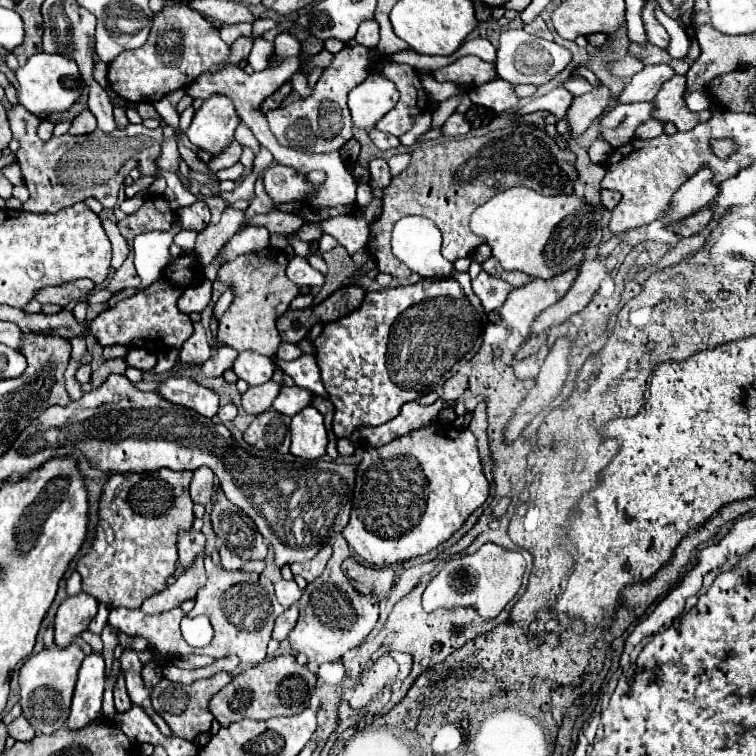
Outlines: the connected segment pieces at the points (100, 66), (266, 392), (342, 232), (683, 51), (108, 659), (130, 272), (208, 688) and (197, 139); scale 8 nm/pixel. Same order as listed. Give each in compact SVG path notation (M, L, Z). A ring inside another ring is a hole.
M102 61L95 63L93 77L103 88L106 88L109 84L107 79L107 71L108 65L106 63Z
M265 382L261 386L251 386L243 398L241 398L241 406L247 414L263 414L265 410L271 408L273 398L279 394L279 384L275 382Z
M351 214L347 216L335 216L325 222L321 222L321 228L335 236L341 246L347 248L349 254L355 254L359 248L367 244L367 234L369 234L369 224L365 218L353 218Z
M657 8L657 18L659 18L659 22L663 24L663 26L667 26L667 32L669 32L669 36L671 36L671 44L667 46L667 52L669 52L669 56L671 58L677 59L686 59L687 58L687 48L689 48L689 38L687 38L687 34L685 34L685 30L677 24L677 22L673 22L671 18L667 18L659 8Z
M105 624L103 632L101 632L101 640L103 640L104 644L103 656L106 666L105 673L107 677L110 677L114 658L113 651L115 649L115 644L119 642L119 638L117 638L117 630L115 630L111 624Z
M129 254L127 260L121 264L121 268L115 272L115 276L107 288L111 292L119 292L123 288L139 288L139 286L141 286L141 280L139 280L135 266L133 266L133 254Z
M219 672L207 680L195 680L189 686L175 684L167 678L161 678L159 684L151 688L151 704L153 704L153 710L169 724L169 728L173 730L175 736L179 736L183 740L193 740L197 734L209 732L213 714L207 710L207 704L229 682L231 682L231 676L227 672Z
M213 96L203 102L201 110L195 112L191 126L185 136L211 156L219 156L233 142L233 132L239 124L233 104L225 96Z

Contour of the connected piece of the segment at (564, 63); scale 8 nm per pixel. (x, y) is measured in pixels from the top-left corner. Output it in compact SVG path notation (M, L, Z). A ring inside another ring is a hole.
M513 28L513 30L501 32L499 50L497 50L497 72L503 80L507 80L511 84L533 84L533 86L547 84L561 70L565 70L571 64L571 60L573 60L573 56L567 48L563 48L555 42L547 42L539 36L527 34L523 28Z

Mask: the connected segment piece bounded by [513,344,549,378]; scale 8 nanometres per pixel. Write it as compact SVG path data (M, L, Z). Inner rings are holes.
M543 344L537 354L529 356L529 358L525 358L525 360L515 362L515 364L513 364L513 372L517 374L517 378L535 378L535 376L537 376L537 370L541 368L541 362L543 362L545 356L547 356L547 352L549 352L549 348Z

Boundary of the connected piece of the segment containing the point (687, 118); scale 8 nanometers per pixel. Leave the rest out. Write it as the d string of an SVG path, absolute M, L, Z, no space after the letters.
M673 76L667 80L657 96L653 98L653 118L661 122L673 122L677 130L685 132L695 128L695 124L711 118L711 112L691 112L683 100L683 90L686 90L686 77Z

